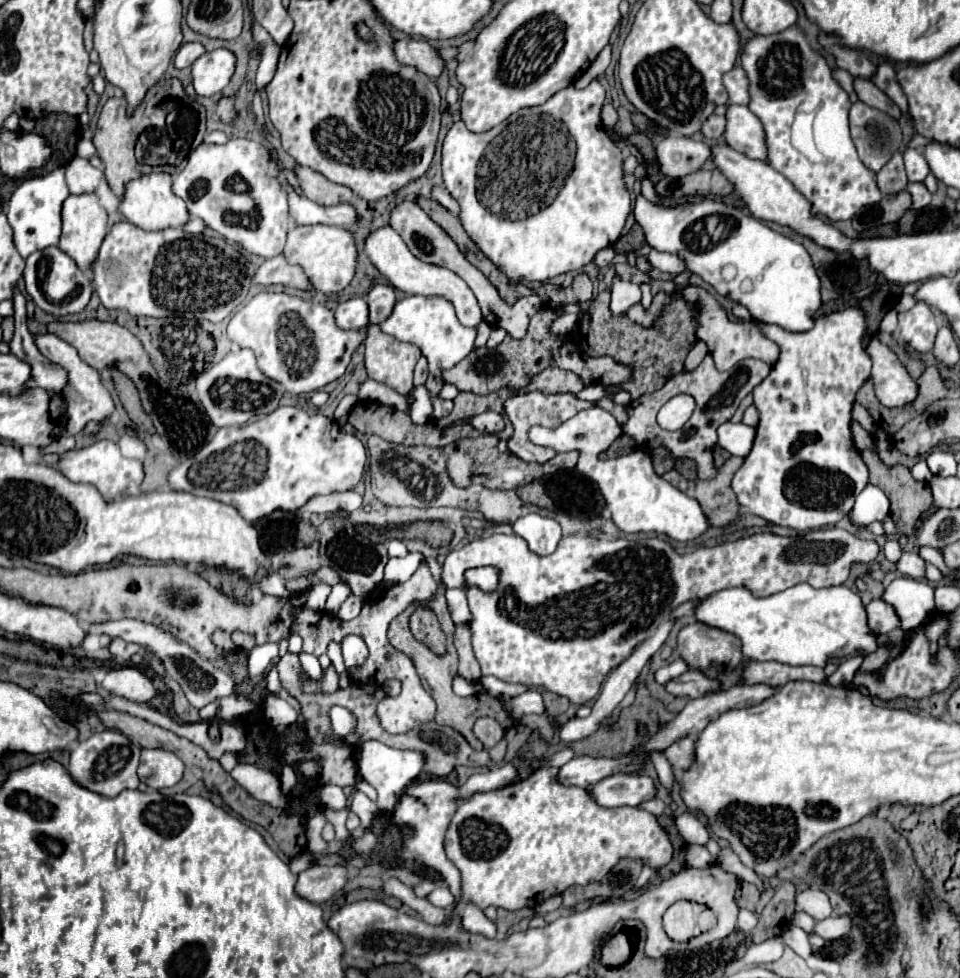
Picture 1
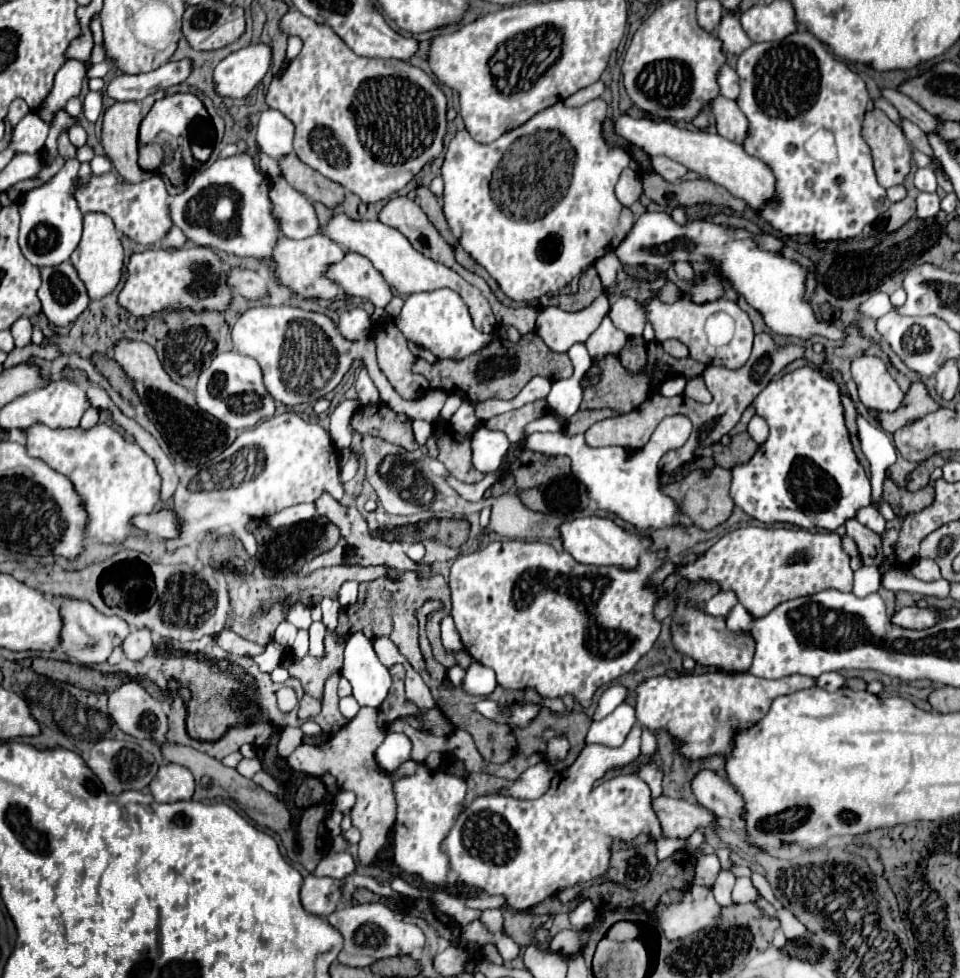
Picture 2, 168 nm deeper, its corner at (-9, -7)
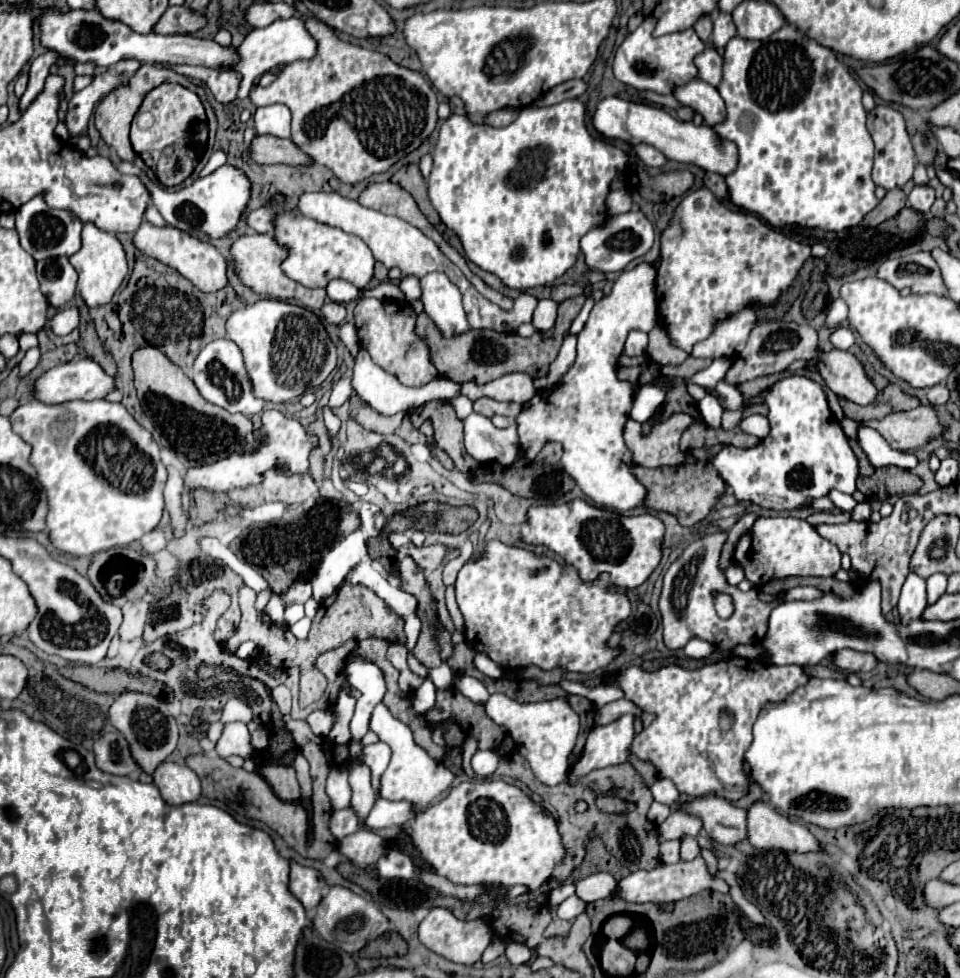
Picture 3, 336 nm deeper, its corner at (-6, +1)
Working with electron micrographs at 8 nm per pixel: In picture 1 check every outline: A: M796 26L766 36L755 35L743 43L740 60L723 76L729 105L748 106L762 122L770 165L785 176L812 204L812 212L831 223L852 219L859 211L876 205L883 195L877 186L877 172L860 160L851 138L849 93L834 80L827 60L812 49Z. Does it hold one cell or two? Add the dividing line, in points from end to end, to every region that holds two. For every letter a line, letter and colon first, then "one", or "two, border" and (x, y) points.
A: two, border (740, 60), (740, 65), (749, 80), (750, 99), (748, 106)

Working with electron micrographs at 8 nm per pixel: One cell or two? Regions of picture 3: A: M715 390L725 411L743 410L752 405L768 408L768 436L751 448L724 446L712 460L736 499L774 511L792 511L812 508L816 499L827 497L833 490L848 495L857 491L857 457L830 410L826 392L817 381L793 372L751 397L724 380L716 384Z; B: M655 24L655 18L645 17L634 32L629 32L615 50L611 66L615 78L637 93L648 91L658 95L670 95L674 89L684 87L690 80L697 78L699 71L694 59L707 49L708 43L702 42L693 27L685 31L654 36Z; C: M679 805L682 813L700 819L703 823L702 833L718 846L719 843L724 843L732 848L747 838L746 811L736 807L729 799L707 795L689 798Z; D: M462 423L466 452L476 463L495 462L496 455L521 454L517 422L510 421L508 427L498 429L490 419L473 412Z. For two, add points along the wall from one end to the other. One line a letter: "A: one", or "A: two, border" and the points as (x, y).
A: one
B: one
C: one
D: one

